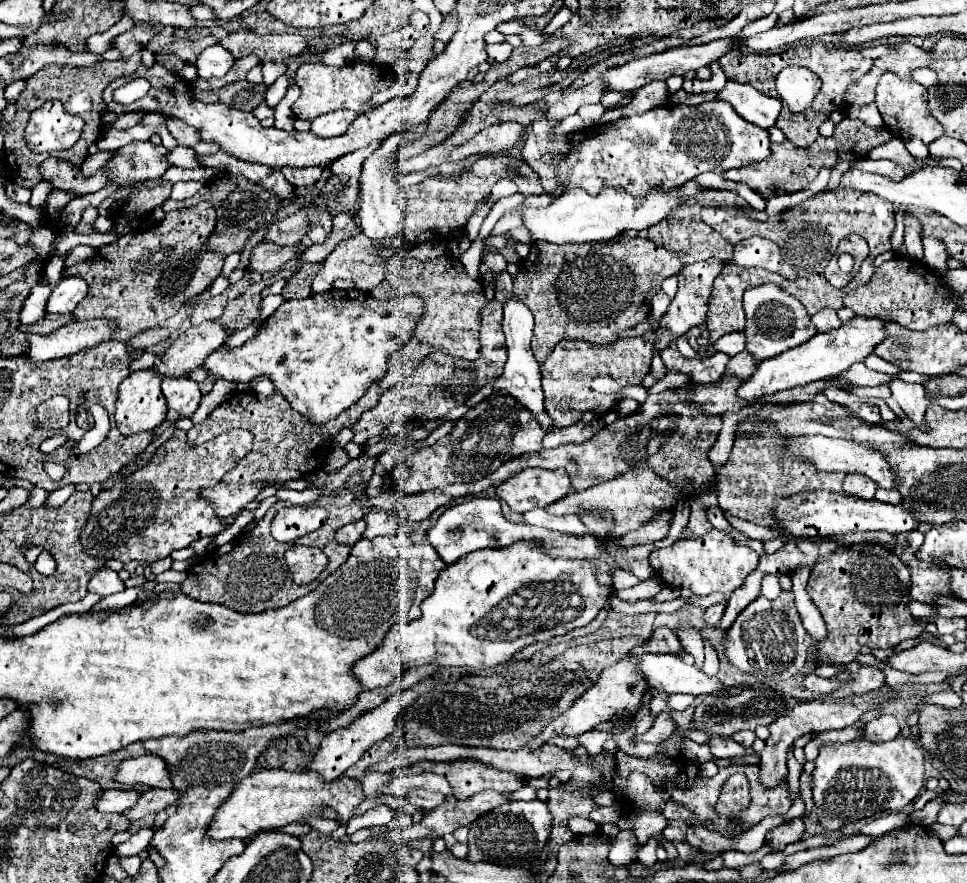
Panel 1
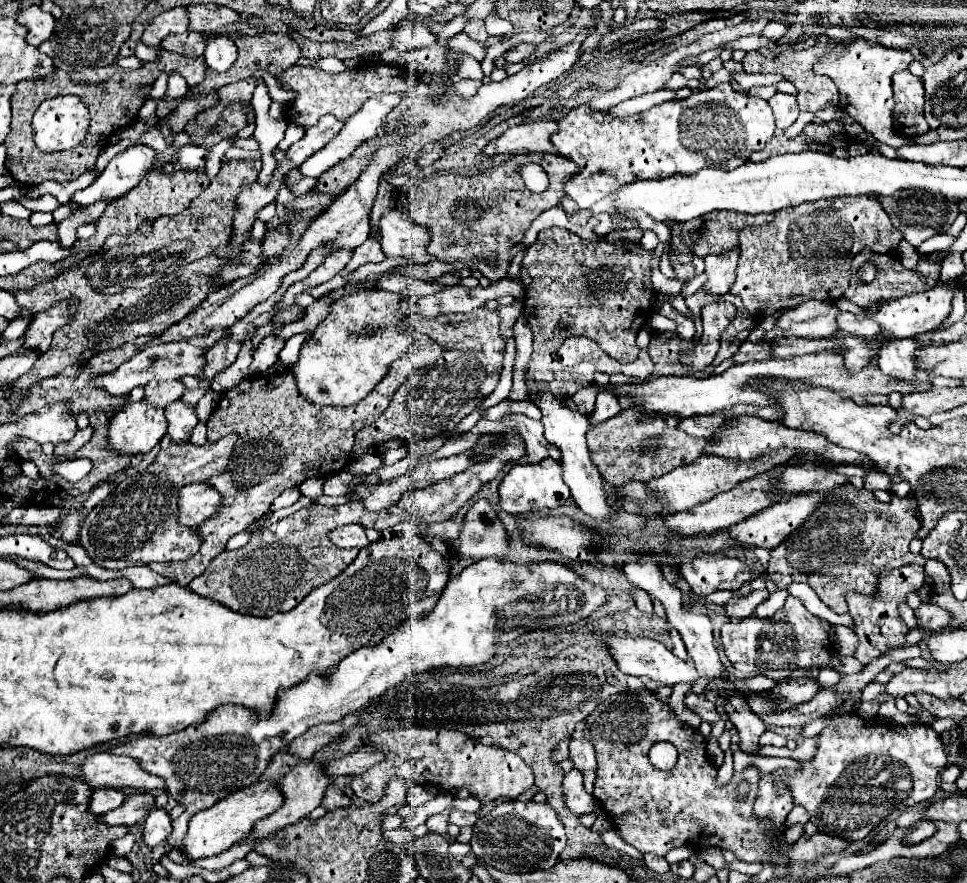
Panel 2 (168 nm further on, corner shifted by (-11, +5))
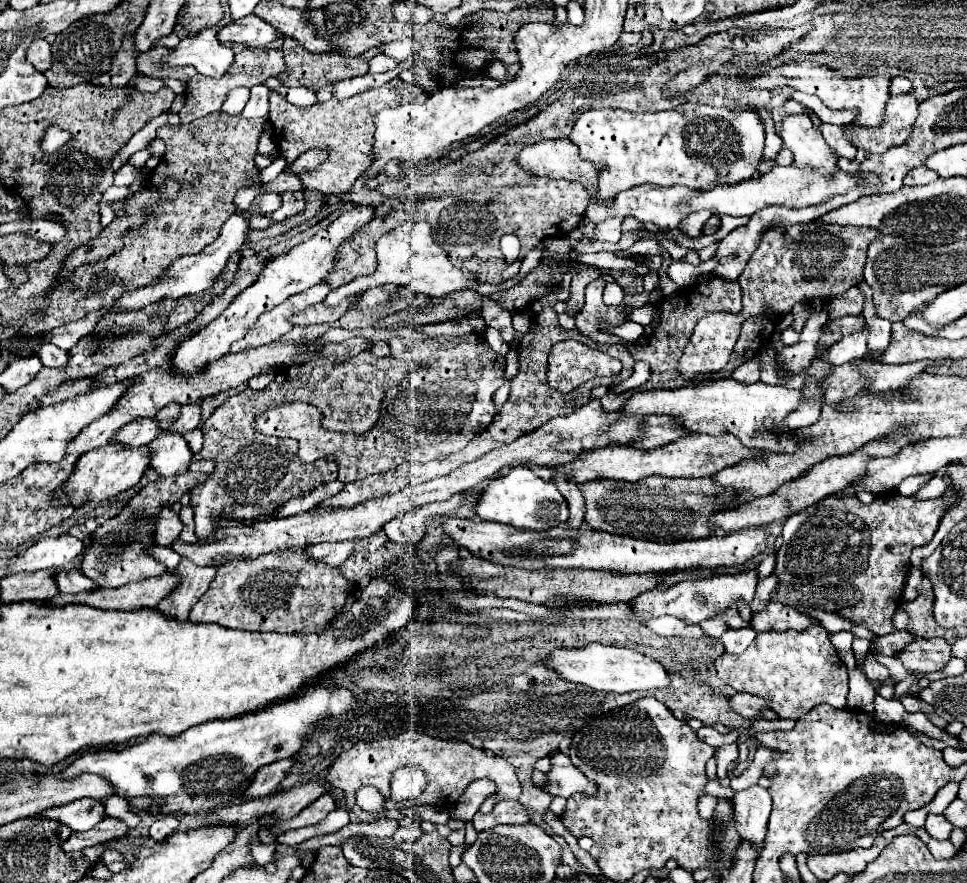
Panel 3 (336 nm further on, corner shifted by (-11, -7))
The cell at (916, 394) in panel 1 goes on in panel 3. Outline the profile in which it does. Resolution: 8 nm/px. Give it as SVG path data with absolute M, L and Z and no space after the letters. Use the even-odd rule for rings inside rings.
M859 280L859 282L857 282L857 288L861 288L861 292L863 292L863 296L865 296L863 318L865 318L867 326L869 326L869 330L871 330L869 340L867 340L869 350L873 350L873 352L883 352L883 350L887 350L889 340L891 340L891 322L877 316L875 304L873 304L873 298L871 298L871 296L873 296L871 286L869 286L865 280Z

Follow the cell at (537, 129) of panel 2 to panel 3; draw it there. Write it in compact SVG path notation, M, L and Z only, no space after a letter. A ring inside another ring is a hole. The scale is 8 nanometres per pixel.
M567 138L531 144L519 152L517 162L535 176L577 180L591 194L597 194L597 172L601 168L589 160L581 160L579 148Z

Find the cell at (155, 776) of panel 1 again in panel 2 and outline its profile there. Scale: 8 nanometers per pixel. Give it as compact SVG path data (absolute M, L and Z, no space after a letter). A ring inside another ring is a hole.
M109 752L89 756L83 762L83 780L93 788L165 788L165 780L157 780L157 776L149 776L149 772L143 772L141 764L137 764L137 760L133 760L131 756L113 756Z

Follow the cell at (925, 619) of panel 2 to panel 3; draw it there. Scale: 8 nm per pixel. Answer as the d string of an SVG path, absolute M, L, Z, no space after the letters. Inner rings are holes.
M907 630L905 632L891 632L891 634L885 634L885 636L877 638L875 652L885 654L885 656L893 656L895 652L901 652L913 640L915 640L915 636L911 636Z

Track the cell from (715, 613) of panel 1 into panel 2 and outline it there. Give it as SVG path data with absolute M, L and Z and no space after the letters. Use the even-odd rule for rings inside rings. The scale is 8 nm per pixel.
M759 590L759 592L751 592L747 596L737 596L737 598L731 598L723 608L727 612L729 618L747 618L753 614L753 610L763 602L767 600L769 592L767 590Z

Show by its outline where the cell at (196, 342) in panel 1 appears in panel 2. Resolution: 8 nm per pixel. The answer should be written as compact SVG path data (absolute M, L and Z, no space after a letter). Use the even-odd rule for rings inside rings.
M177 378L177 380L151 380L147 386L145 386L145 398L155 404L157 408L165 408L169 402L177 400L181 394L185 392L185 386L183 386L183 380Z

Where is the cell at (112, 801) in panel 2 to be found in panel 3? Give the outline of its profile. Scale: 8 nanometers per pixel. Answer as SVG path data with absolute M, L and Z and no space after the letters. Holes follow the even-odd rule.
M81 798L81 800L73 800L69 804L47 808L43 812L35 814L35 818L57 820L57 822L69 826L73 832L83 832L83 830L93 828L97 822L101 822L105 818L105 810L99 800Z

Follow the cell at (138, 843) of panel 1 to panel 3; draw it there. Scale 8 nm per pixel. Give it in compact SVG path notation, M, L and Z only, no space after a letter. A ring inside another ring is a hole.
M163 816L163 818L159 818L159 820L153 822L153 826L151 826L151 838L155 842L161 842L161 840L165 840L165 836L173 834L177 830L177 826L179 826L179 822L177 822L175 816Z

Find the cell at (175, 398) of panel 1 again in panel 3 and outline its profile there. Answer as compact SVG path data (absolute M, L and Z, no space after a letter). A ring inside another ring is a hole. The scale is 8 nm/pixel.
M161 432L153 444L149 444L149 468L153 468L159 476L175 476L189 470L191 450L181 434Z

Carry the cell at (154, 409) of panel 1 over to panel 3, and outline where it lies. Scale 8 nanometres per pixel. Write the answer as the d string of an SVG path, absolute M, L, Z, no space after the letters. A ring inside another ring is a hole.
M107 444L97 450L85 452L81 460L73 466L73 472L57 492L53 492L51 506L65 506L71 504L73 508L79 508L83 504L99 504L105 502L133 486L141 480L145 468L149 464L149 448L125 448L121 444Z

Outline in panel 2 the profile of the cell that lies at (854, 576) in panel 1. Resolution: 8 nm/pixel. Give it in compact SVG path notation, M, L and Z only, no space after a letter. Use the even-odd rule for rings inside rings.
M907 566L907 568L895 568L887 574L879 576L877 592L873 596L861 596L857 592L847 592L845 600L849 606L849 616L853 618L853 632L859 638L859 646L855 650L855 658L861 664L869 664L873 658L877 658L881 652L887 652L891 648L899 648L905 642L905 634L909 632L907 624L899 616L899 604L905 602L907 594L913 590L919 590L923 584L923 568L921 566Z

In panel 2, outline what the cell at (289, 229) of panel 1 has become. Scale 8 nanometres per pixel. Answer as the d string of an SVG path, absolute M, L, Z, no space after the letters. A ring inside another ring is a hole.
M267 230L265 238L263 238L263 258L265 260L271 260L271 258L277 258L289 244L291 244L291 230Z

